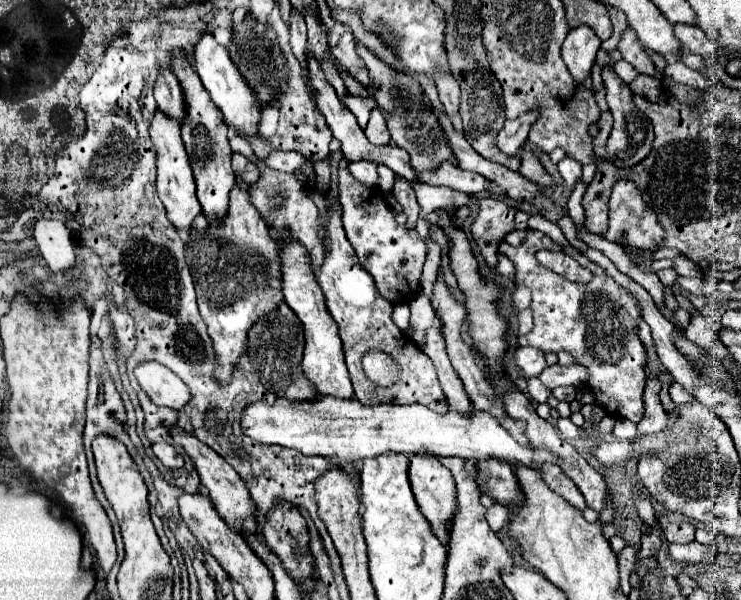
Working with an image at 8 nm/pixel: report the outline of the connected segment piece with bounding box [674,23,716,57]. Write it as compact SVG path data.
M676 23L674 25L674 35L678 37L678 41L682 43L682 47L690 49L692 53L698 53L702 57L708 57L716 47L712 41L706 41L706 35L702 33L702 29L698 29L696 25L686 25L686 23Z

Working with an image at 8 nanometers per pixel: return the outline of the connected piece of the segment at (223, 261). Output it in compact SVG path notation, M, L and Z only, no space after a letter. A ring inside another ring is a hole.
M244 181L234 185L228 211L222 219L208 221L204 213L198 213L184 245L184 255L194 277L198 307L218 353L216 377L222 385L230 381L232 369L246 347L246 333L250 325L284 301L280 249L270 237L268 223L252 205L246 185L248 183Z

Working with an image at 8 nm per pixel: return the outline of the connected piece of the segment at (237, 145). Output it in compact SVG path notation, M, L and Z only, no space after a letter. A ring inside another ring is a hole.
M233 135L229 137L229 143L232 152L238 152L243 154L250 162L254 164L257 162L254 156L254 152L251 149L250 144L246 140L238 135Z

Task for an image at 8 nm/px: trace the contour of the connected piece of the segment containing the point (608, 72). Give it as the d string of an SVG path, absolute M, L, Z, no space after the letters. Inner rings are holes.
M602 67L602 79L604 79L604 89L606 89L606 101L608 107L614 115L614 127L610 133L610 139L606 143L606 151L608 157L612 159L612 163L616 167L634 167L638 165L644 157L648 157L648 153L652 151L652 141L654 141L654 131L652 131L652 123L648 121L648 117L634 105L632 101L632 91L630 87L614 73L612 67Z

